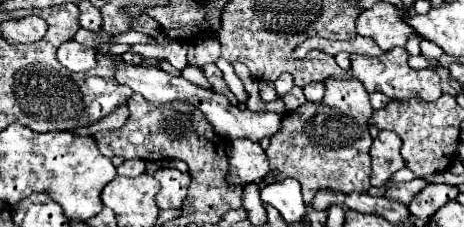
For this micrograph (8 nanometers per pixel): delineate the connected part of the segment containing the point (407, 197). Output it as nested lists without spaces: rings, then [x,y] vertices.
[[[414,179],[408,183],[390,183],[388,185],[388,199],[390,201],[398,201],[398,203],[410,203],[412,197],[416,195],[416,191],[420,191],[420,187],[424,187],[426,183],[422,179]]]

